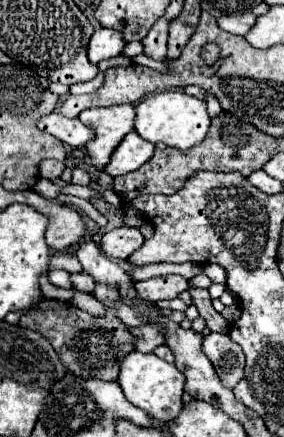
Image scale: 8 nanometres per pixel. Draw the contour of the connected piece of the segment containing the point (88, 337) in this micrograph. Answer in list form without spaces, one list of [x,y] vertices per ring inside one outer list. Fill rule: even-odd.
[[[96,284],[94,296],[108,304],[108,314],[104,318],[90,316],[88,312],[74,308],[70,304],[64,304],[60,300],[42,300],[38,306],[30,308],[22,318],[20,326],[32,328],[46,336],[50,344],[54,346],[56,354],[60,356],[62,364],[80,378],[102,378],[102,380],[116,380],[120,370],[120,360],[134,350],[132,334],[128,332],[128,326],[124,326],[112,310],[112,302],[118,300],[118,290],[106,284]]]

